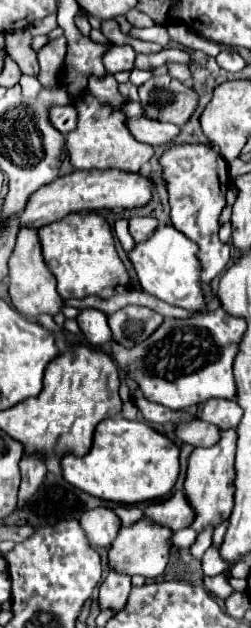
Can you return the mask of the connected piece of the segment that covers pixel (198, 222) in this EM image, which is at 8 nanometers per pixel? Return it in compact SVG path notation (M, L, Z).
M174 144L164 152L160 164L164 166L164 178L168 182L172 224L198 244L198 258L202 266L200 282L208 284L226 268L230 260L230 246L218 240L218 216L226 204L226 192L220 190L220 170L226 162L216 148L204 144Z

